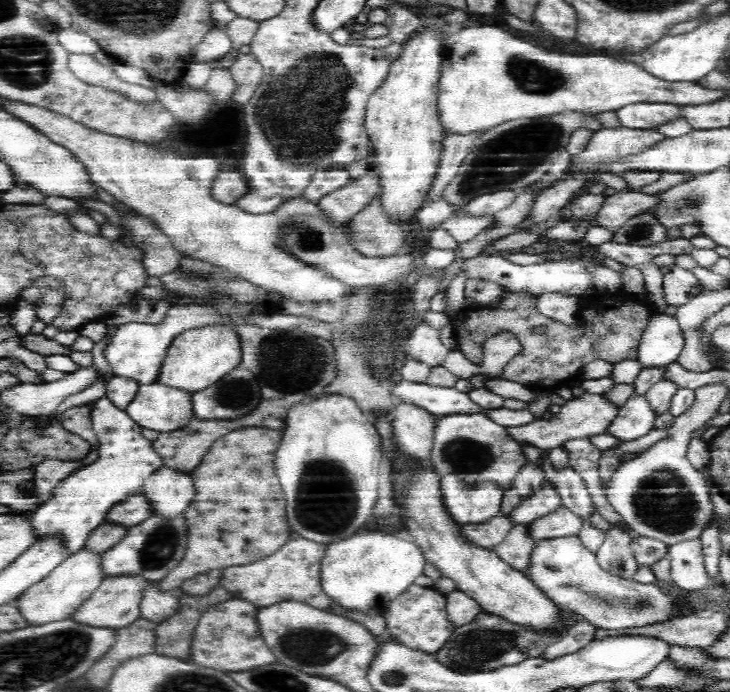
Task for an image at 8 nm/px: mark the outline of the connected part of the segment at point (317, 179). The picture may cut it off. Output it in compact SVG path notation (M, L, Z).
M344 169L318 171L301 196L302 201L316 205L323 196L350 183L352 175L350 171Z

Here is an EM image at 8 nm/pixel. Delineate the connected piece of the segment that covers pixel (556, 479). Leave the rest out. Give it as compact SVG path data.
M548 449L538 450L542 450L542 469L544 470L545 478L560 493L563 506L574 510L574 513L588 521L594 505L590 491L588 491L581 473L576 471L570 464L556 465L552 461Z

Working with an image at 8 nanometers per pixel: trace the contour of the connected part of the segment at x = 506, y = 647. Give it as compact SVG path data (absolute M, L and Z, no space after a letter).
M558 607L558 616L552 620L552 624L537 628L537 626L518 624L517 622L506 620L499 614L482 612L477 618L474 618L474 620L470 620L470 622L466 622L466 624L457 626L454 629L453 635L443 644L438 652L434 653L434 656L440 664L454 672L469 673L498 670L502 667L520 664L521 662L534 657L540 657L540 654L542 654L542 651L546 650L546 647L556 644L566 633L571 631L573 626L576 626L576 624L584 619L585 618L583 618L581 614L575 612L575 610Z

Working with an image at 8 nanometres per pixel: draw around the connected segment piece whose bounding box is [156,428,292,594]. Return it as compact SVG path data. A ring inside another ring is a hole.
M248 428L230 432L210 448L209 454L194 470L196 496L189 503L186 519L189 524L189 544L186 558L178 569L157 582L160 593L176 593L178 588L199 573L221 567L251 564L266 555L276 552L286 544L292 534L287 519L286 495L276 473L275 460L282 442L283 432Z

